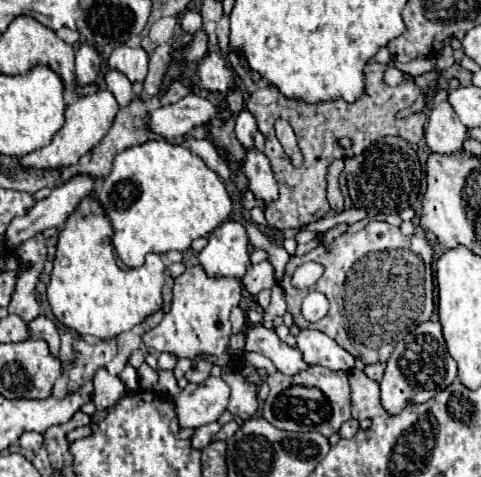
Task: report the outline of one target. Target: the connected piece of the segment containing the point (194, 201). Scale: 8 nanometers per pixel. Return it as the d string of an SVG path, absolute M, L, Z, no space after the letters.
M149 140L145 144L123 150L113 160L111 174L103 178L103 184L97 192L97 200L103 204L107 218L113 226L113 248L119 258L129 268L143 266L147 254L165 254L171 250L185 252L195 238L209 236L221 222L227 220L231 212L231 198L225 190L221 178L207 168L207 164L185 146L169 144L167 140Z

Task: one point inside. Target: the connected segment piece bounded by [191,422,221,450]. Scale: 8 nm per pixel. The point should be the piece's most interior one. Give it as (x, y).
(202, 436)

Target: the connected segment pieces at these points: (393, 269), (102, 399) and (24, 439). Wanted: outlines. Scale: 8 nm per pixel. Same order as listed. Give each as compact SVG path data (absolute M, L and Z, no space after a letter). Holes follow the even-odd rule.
M369 222L357 234L335 238L329 252L317 246L305 256L291 256L281 280L287 312L291 312L299 328L317 328L325 332L349 354L361 358L363 364L383 364L391 356L395 344L433 314L433 258L435 250L425 236L403 236L399 228L387 222ZM305 262L323 266L323 276L313 290L323 292L331 304L329 314L315 324L301 316L301 302L309 290L299 290L291 284L295 270Z
M105 368L97 370L97 374L93 376L93 386L95 386L95 390L93 390L93 402L95 402L97 410L107 410L125 392L123 382L117 376L111 376Z
M25 432L25 434L21 436L19 444L21 444L23 448L27 448L27 450L39 452L39 448L41 448L41 444L43 444L43 436L37 434L37 432Z

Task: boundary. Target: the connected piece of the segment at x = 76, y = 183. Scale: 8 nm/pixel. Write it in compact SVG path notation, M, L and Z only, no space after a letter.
M73 176L71 180L61 184L59 188L53 188L51 194L45 200L39 200L35 204L35 208L31 208L25 216L15 218L11 222L11 226L7 228L7 240L3 240L3 246L13 248L13 246L29 240L31 236L35 236L37 232L41 232L45 228L61 228L67 222L67 216L71 216L71 212L75 212L75 208L79 208L79 204L87 196L93 196L93 192L95 192L95 180L91 180L91 176Z

